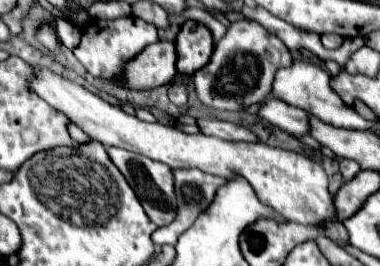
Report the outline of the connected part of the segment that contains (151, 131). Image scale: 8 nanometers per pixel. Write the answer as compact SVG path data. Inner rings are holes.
M35 67L35 81L31 89L45 99L51 107L63 111L75 125L79 125L91 139L101 141L105 147L121 147L125 151L145 155L153 161L161 161L171 169L201 169L205 173L233 179L245 177L257 197L267 207L273 207L287 221L303 223L303 225L325 225L327 237L337 243L347 243L345 227L335 219L333 213L333 197L327 191L327 173L325 169L305 157L303 153L287 151L281 147L271 147L265 143L233 143L223 141L209 135L187 135L175 127L163 123L145 123L135 115L123 113L119 107L103 101L99 95L83 89L81 85L67 81L47 69Z

